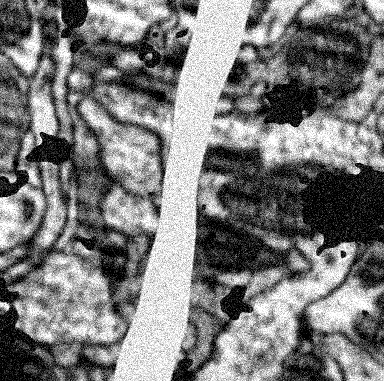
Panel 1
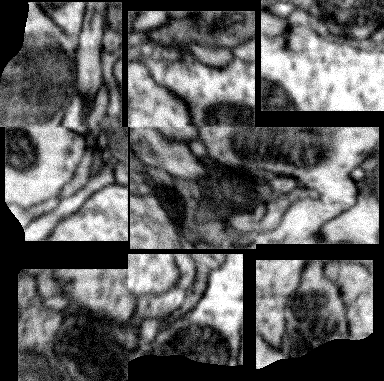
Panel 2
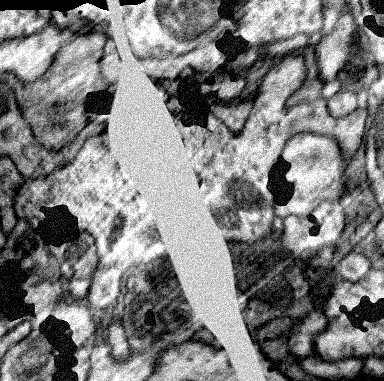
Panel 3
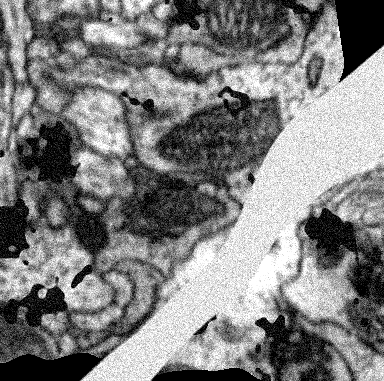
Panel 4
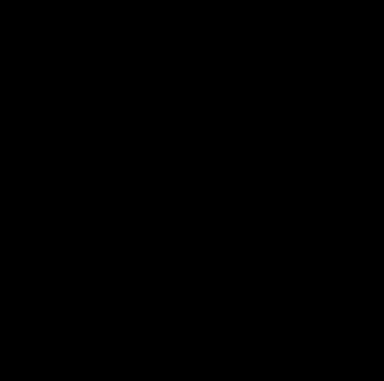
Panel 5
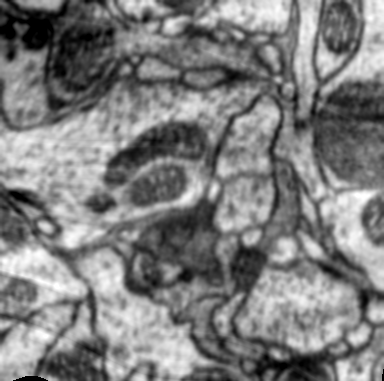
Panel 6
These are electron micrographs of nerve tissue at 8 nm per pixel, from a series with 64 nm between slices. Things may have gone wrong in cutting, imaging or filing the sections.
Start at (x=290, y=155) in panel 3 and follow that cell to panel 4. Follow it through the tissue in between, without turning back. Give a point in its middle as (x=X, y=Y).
(x=97, y=114)

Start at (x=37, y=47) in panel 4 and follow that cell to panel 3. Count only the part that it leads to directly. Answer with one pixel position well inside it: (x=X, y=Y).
(x=344, y=103)

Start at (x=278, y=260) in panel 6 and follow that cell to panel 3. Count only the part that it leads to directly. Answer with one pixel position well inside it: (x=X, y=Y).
(x=354, y=269)

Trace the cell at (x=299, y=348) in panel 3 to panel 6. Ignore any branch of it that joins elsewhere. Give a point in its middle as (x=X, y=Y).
(x=222, y=318)

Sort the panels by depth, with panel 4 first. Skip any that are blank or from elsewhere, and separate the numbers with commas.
4, 1, 2, 6, 3

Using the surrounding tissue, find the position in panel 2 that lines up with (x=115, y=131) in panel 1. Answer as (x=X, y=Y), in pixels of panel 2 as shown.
(x=151, y=92)

